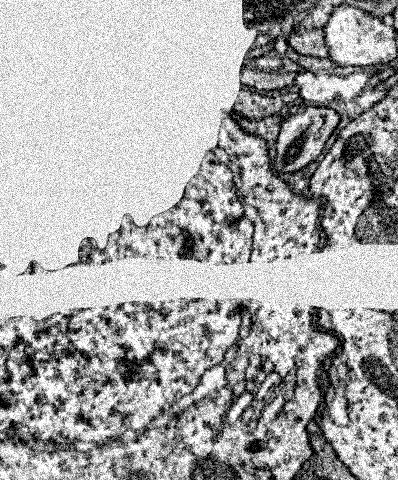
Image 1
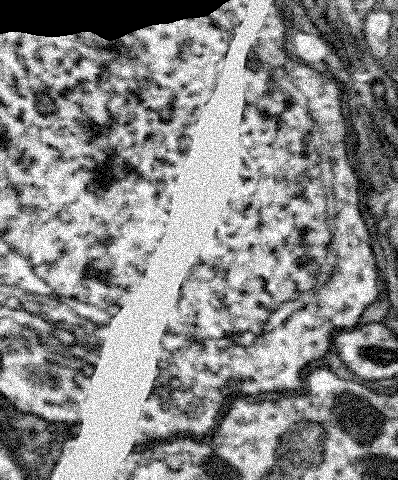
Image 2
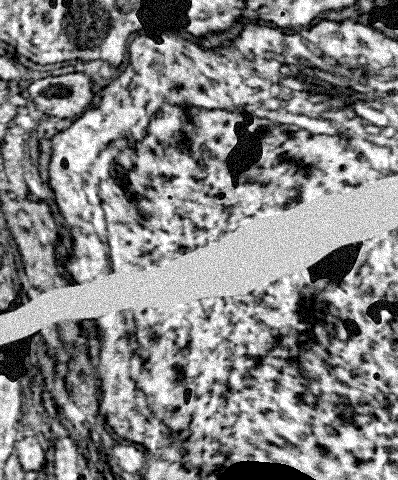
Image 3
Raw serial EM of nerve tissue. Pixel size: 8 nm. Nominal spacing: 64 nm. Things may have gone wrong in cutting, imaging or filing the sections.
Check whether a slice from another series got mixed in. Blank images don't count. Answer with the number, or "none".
none

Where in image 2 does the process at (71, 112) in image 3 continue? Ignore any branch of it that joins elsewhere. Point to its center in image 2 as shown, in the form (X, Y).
(371, 352)

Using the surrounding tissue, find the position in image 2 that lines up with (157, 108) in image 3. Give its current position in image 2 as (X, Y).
(270, 332)

